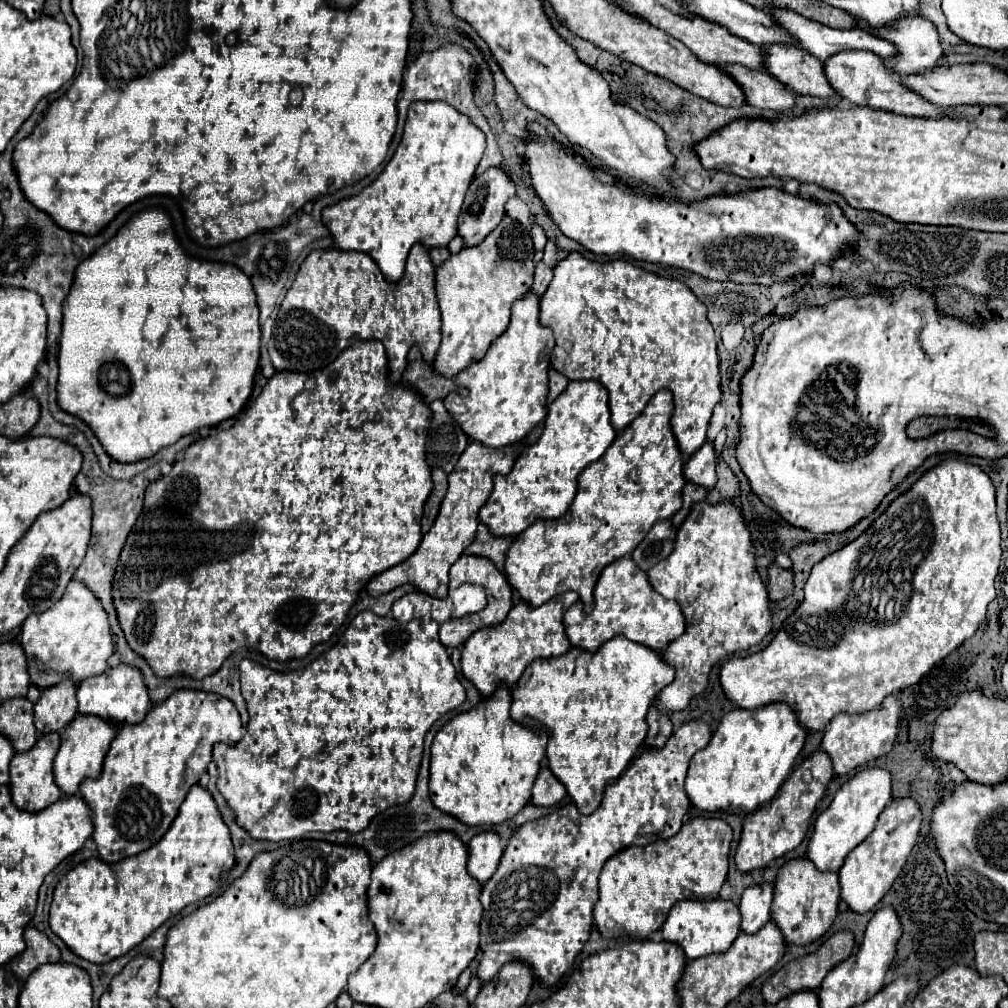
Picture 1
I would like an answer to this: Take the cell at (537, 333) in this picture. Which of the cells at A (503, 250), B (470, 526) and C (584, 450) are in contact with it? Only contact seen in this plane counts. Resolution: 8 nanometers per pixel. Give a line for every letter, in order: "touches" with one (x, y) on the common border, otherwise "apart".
A: touches (496, 337)
B: touches (495, 448)
C: touches (545, 413)

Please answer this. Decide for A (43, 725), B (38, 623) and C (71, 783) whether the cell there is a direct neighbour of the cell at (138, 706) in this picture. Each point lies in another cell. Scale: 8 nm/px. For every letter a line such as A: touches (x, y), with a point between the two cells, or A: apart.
A: touches (76, 700)
B: touches (93, 676)
C: touches (98, 718)

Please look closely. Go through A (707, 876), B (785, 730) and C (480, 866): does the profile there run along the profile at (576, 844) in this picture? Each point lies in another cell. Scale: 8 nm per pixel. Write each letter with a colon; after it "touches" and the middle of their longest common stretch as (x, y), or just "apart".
A: touches (603, 868)
B: touches (689, 764)
C: touches (496, 867)

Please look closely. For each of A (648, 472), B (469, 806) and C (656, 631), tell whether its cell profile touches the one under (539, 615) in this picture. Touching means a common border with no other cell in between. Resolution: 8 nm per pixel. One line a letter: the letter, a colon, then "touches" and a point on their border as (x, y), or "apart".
A: touches (551, 598)
B: touches (497, 690)
C: touches (563, 626)

